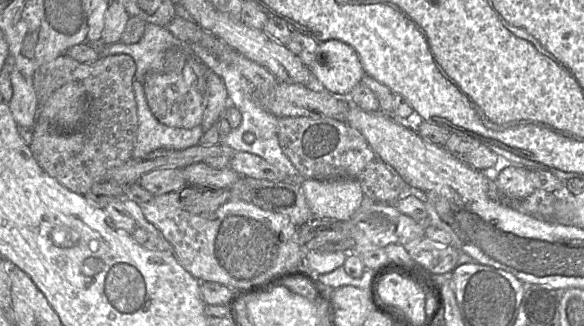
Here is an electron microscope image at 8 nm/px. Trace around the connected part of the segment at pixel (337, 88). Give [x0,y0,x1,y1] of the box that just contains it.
[311,39,366,96]

